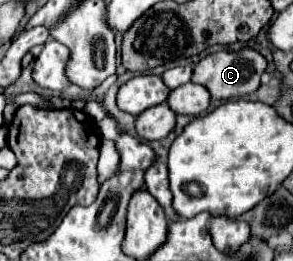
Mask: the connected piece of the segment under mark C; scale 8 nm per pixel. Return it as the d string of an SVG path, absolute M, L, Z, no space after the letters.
M242 48L238 52L214 52L206 58L202 58L192 74L192 82L202 84L208 88L208 92L212 94L212 98L220 98L220 100L228 100L228 98L240 98L246 94L252 94L258 86L260 86L260 76L266 70L266 60L262 54L258 54L252 48Z

